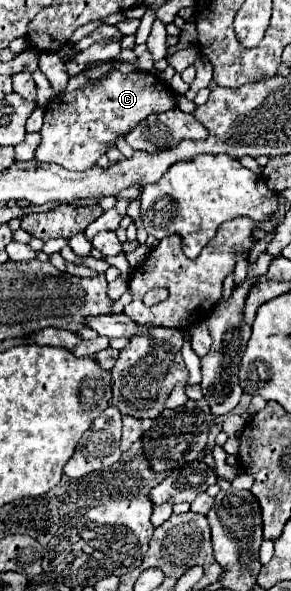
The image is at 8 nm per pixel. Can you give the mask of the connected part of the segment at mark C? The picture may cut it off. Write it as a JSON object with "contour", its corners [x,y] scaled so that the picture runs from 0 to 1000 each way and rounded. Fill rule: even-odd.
{"contour":[[[388,118],[361,132],[182,162],[155,186],[155,210],[141,217],[141,244],[120,267],[168,277],[203,277],[230,288],[299,288],[402,240],[402,230],[436,230],[485,203],[526,190],[574,190],[608,183],[608,162],[581,142],[505,122],[416,125]]]}

